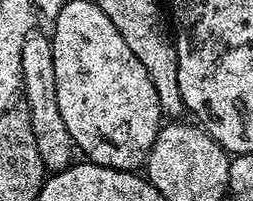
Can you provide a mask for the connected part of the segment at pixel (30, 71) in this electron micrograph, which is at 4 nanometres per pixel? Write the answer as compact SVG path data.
M36 31L29 35L29 39L25 39L25 48L21 51L21 71L21 93L24 98L27 96L25 107L33 123L33 139L37 139L37 151L43 160L44 170L68 169L76 160L77 150L74 139L69 135L69 127L65 127L65 119L61 119L61 107L57 107L57 75L53 75L53 47L46 32Z

